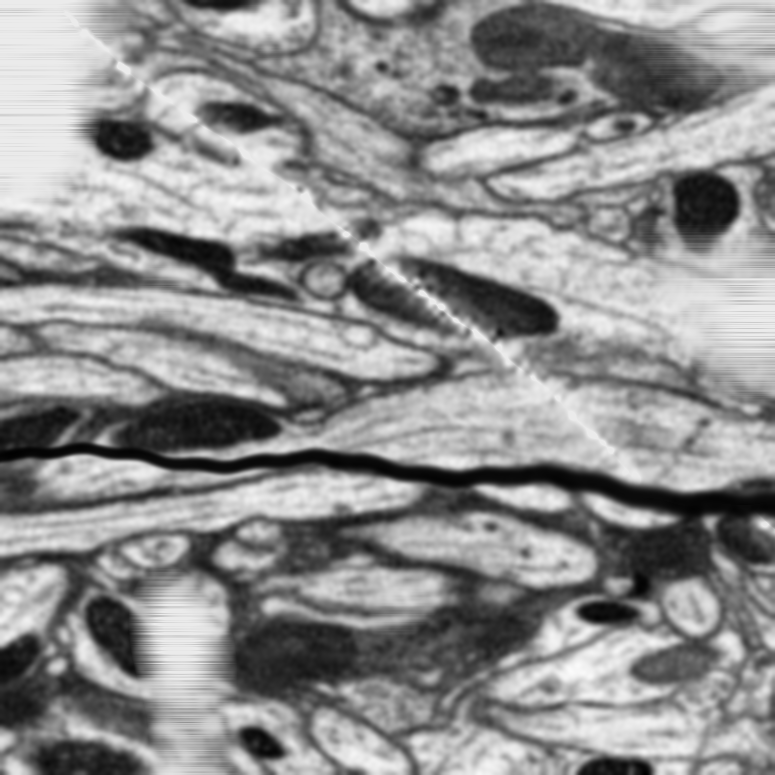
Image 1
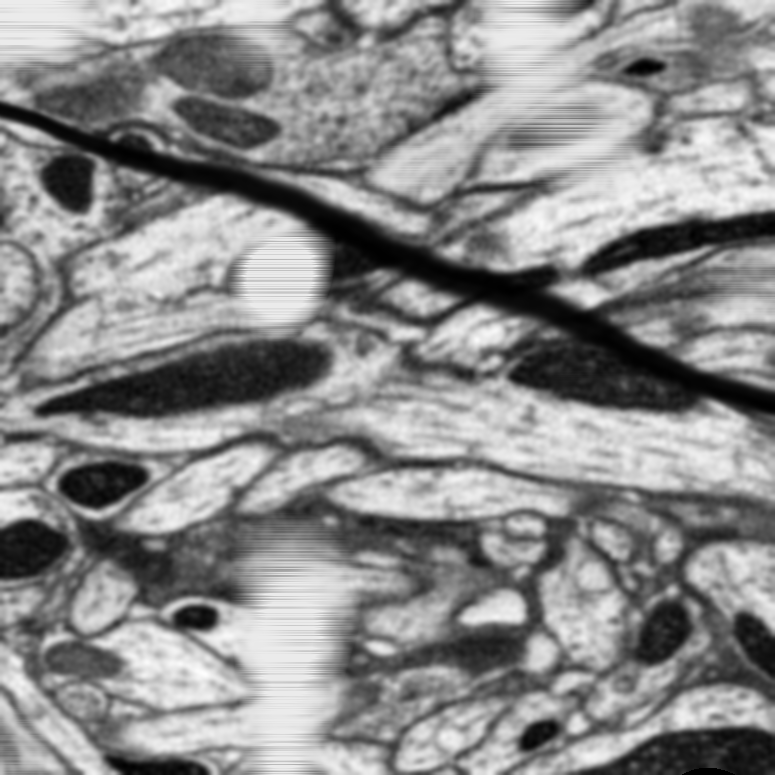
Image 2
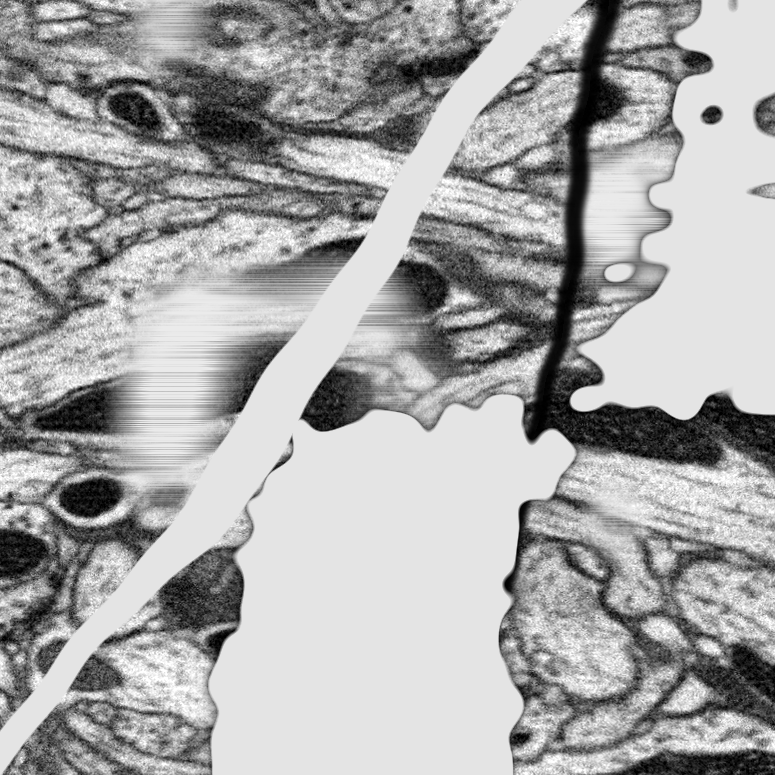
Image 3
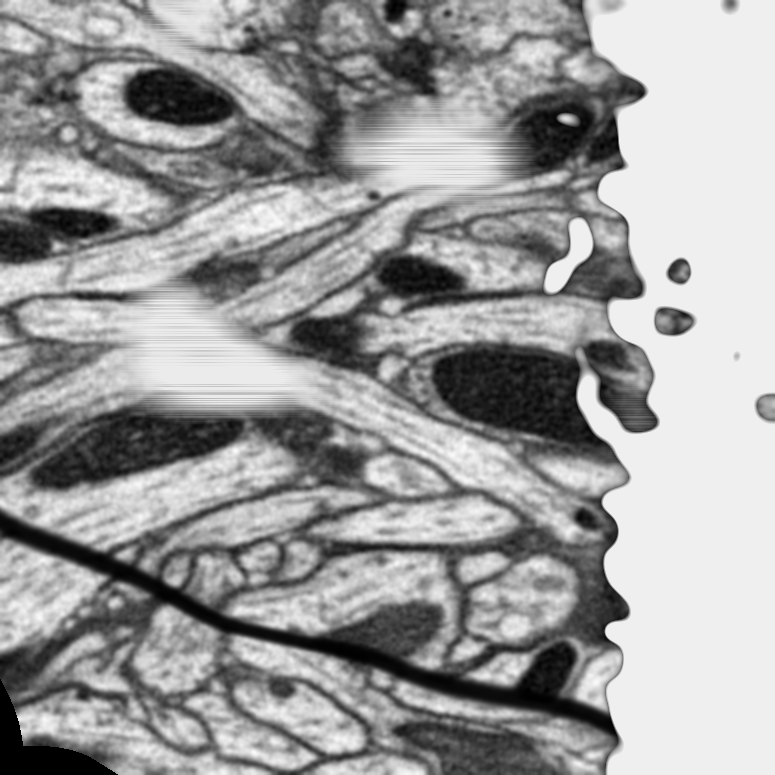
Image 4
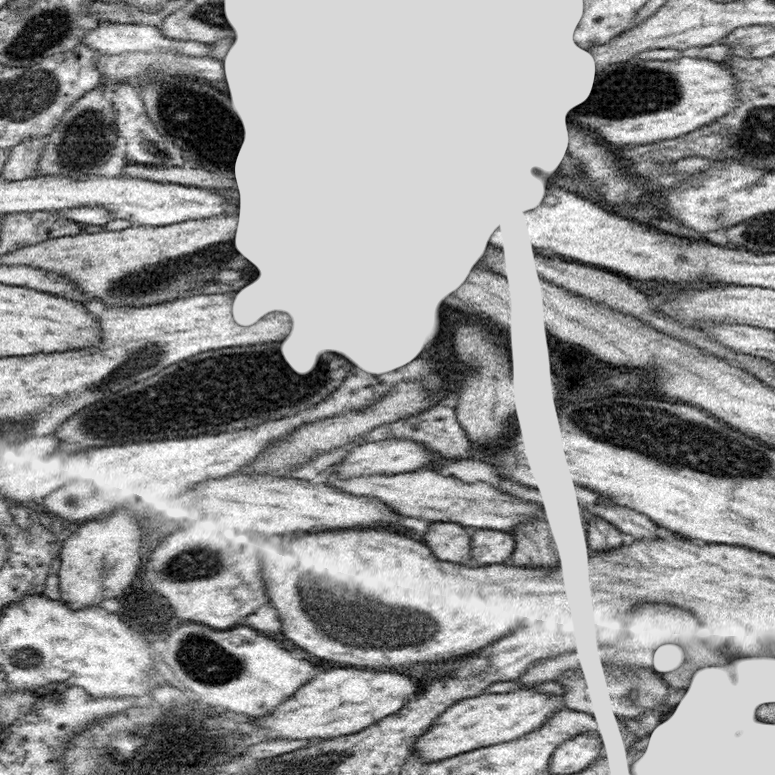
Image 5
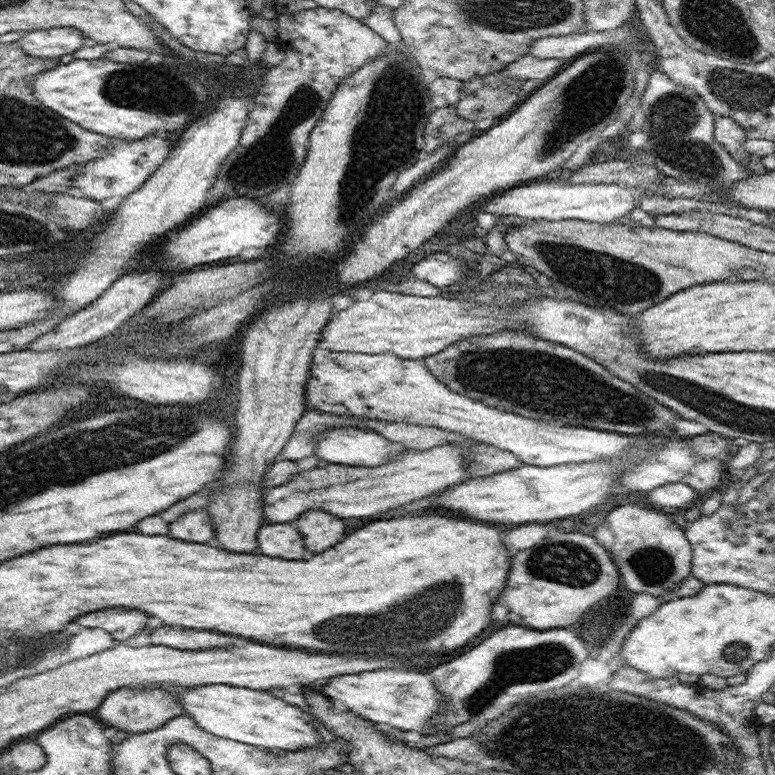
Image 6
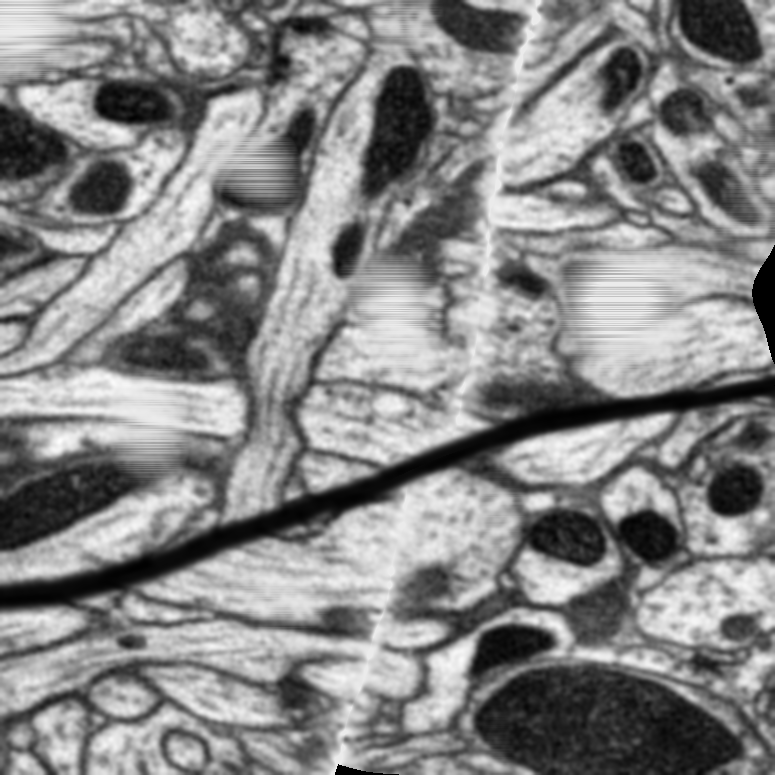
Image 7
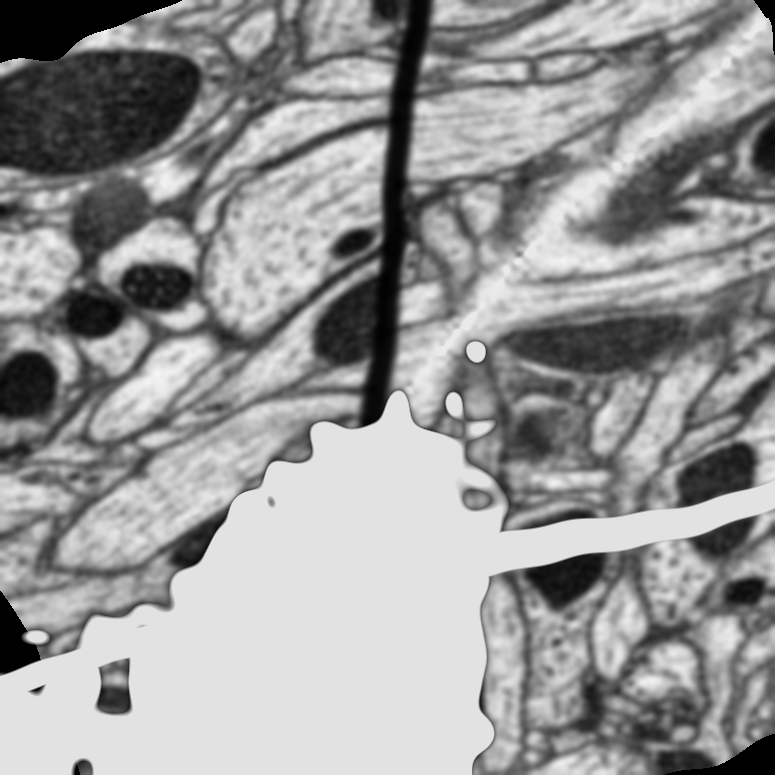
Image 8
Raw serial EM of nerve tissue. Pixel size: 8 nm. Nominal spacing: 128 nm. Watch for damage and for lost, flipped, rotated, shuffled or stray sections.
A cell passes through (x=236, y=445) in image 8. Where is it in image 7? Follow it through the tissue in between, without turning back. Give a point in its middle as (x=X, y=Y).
(x=708, y=337)

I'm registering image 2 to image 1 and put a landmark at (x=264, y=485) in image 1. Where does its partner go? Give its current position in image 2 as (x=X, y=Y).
(x=524, y=481)

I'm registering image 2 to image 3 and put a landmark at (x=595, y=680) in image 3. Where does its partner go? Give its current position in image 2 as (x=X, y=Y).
(x=609, y=665)

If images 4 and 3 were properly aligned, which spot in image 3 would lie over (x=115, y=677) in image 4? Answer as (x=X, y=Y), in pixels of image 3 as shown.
(x=666, y=700)

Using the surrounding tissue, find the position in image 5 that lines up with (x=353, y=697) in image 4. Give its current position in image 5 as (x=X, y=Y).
(x=412, y=715)

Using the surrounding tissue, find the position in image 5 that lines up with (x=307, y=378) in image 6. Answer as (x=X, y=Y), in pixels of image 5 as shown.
(x=456, y=383)

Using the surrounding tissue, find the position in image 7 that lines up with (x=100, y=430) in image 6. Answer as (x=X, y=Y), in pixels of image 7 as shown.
(x=103, y=456)

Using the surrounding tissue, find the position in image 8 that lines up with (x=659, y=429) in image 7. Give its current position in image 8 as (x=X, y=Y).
(x=114, y=406)

